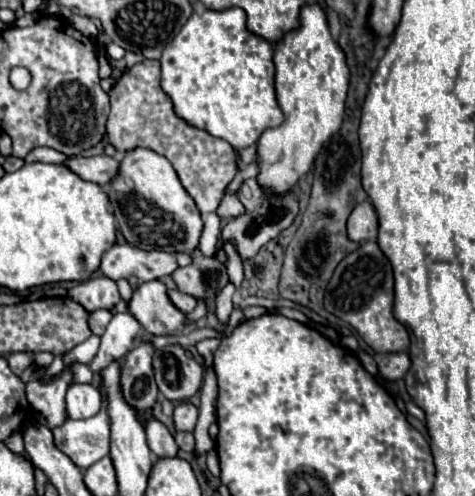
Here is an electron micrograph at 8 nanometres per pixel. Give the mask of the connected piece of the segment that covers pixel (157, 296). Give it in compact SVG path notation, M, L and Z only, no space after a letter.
M159 280L141 284L133 292L129 310L141 322L141 326L155 336L169 336L189 324L187 316L173 306L165 284Z

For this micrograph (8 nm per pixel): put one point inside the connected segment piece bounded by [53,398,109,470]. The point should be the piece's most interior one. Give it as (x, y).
(85, 441)

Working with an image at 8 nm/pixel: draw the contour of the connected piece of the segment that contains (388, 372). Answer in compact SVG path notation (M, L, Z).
M393 352L393 354L377 354L379 372L387 380L399 380L411 366L411 358L407 352Z

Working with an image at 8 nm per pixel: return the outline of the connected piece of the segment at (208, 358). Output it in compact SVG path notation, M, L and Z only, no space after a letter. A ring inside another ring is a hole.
M207 338L207 340L201 340L201 342L197 344L197 352L201 354L201 358L203 358L203 362L205 362L207 368L209 368L211 362L213 362L213 354L215 354L217 346L219 346L219 340L215 340L215 338Z

